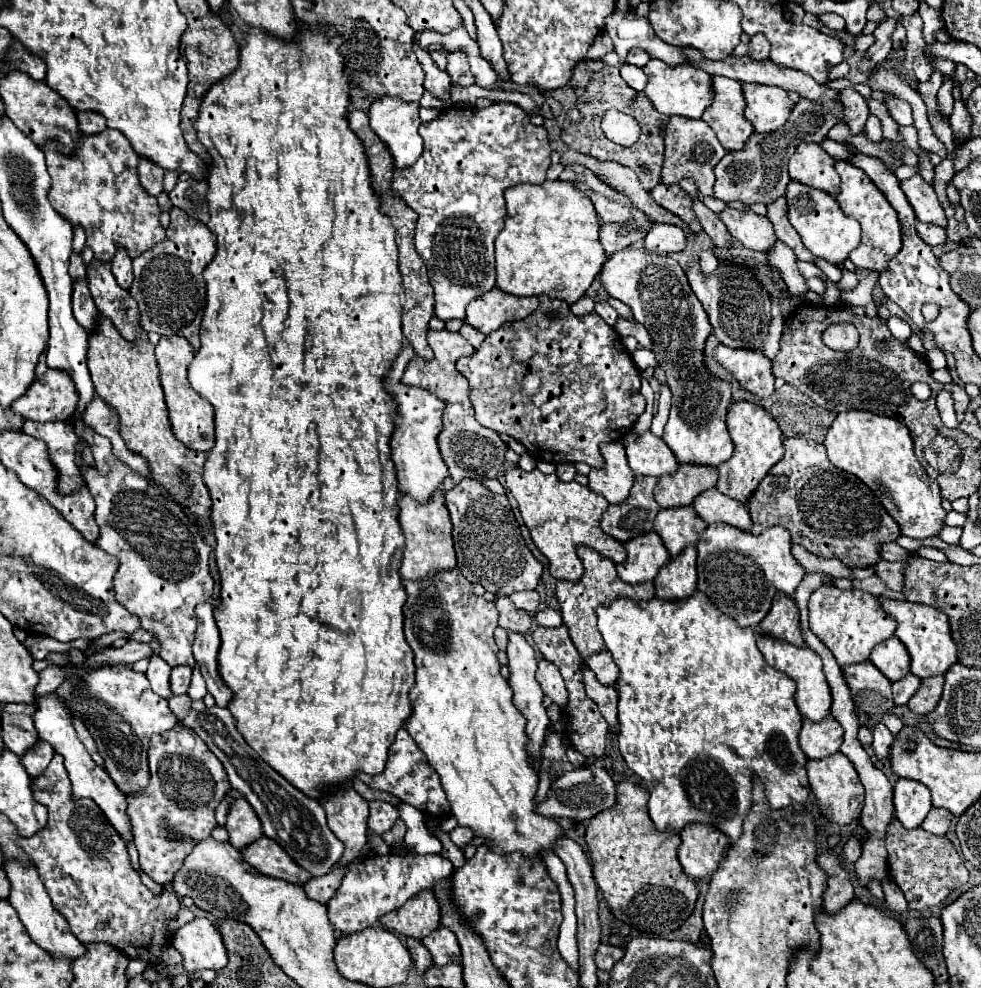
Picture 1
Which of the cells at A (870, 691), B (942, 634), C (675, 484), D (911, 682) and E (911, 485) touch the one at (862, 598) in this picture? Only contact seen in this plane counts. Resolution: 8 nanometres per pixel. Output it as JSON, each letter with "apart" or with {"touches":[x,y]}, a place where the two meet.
{"A":{"touches":[854,663]},"B":{"touches":[888,614]},"C":"apart","D":"apart","E":"apart"}

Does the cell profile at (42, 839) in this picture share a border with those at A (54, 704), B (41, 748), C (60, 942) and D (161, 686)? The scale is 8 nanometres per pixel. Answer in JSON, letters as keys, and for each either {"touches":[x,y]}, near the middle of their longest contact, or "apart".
{"A":{"touches":[90,798]},"B":{"touches":[45,767]},"C":{"touches":[55,908]},"D":"apart"}

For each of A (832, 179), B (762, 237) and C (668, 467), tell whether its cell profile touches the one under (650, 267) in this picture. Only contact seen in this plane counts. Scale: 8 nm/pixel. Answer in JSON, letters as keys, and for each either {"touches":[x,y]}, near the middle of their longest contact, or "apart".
{"A":"apart","B":"apart","C":{"touches":[671,449]}}

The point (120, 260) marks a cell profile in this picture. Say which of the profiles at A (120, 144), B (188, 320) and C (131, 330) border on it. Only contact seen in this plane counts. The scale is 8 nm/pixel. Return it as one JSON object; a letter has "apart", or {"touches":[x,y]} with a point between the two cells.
{"A":{"touches":[124,250]},"B":{"touches":[132,272]},"C":{"touches":[115,278]}}

